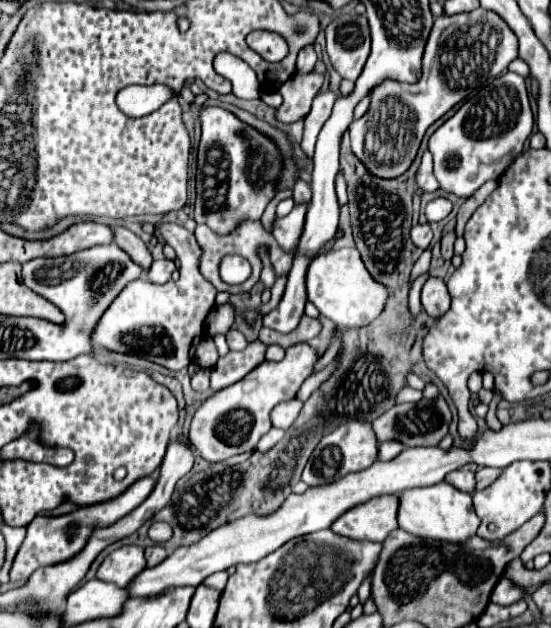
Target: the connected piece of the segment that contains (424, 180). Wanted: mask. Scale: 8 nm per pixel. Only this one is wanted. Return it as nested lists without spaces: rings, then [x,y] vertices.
[[[424,152],[422,156],[422,164],[418,168],[418,174],[416,174],[416,182],[418,186],[424,190],[424,192],[436,192],[440,186],[438,186],[438,180],[434,178],[432,174],[432,154],[430,152]]]

